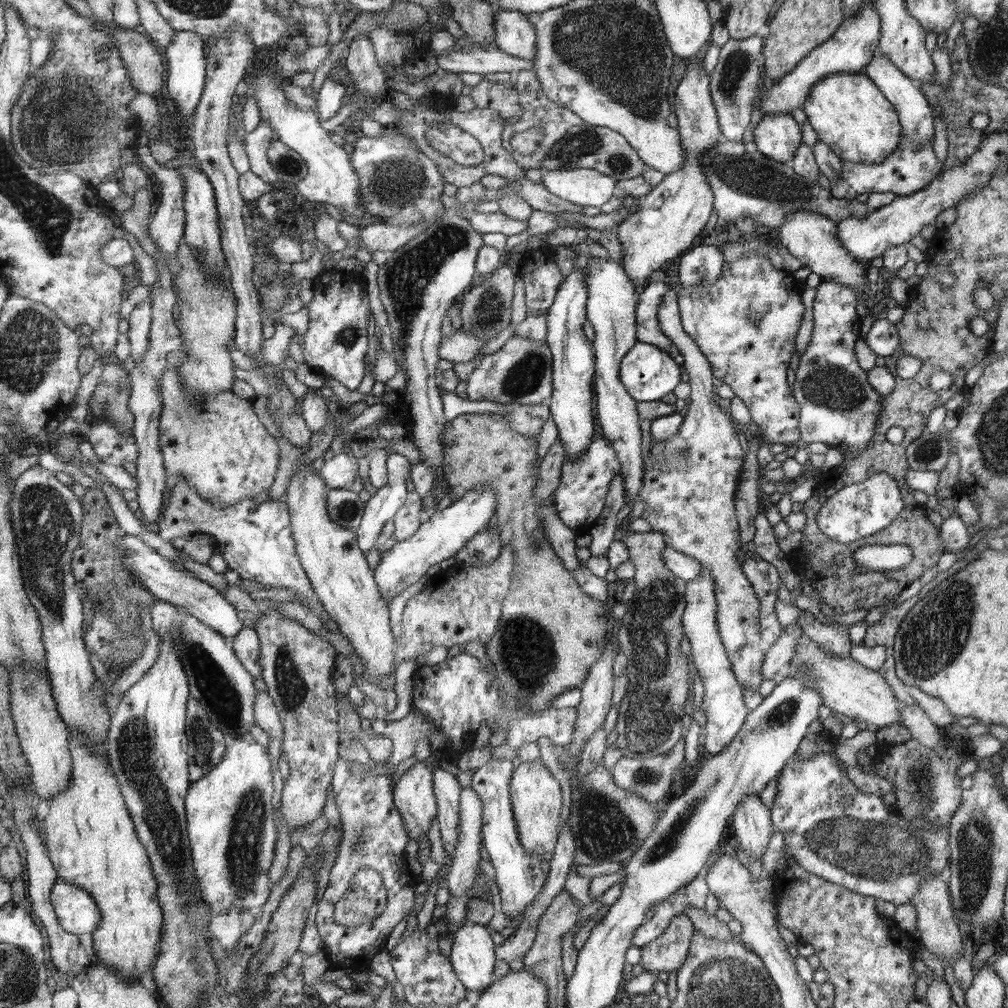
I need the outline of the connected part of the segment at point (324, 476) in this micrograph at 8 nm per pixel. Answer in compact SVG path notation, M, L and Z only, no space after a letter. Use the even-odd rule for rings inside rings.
M346 452L327 457L319 470L321 479L329 489L349 488L358 470L358 454L348 456Z

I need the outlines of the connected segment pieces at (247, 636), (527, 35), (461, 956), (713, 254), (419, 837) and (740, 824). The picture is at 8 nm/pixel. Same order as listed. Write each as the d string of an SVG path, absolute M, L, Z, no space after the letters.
M244 626L228 641L245 669L254 678L261 678L261 666L258 664L261 648L257 632L252 627Z
M499 10L495 13L496 46L516 58L532 61L538 53L538 34L527 14L517 10Z
M469 921L452 934L450 960L458 978L470 990L484 992L496 979L492 930Z
M715 245L693 247L678 262L678 278L684 288L709 285L719 277L725 261L722 251Z
M420 761L400 776L393 789L393 802L405 820L410 839L418 842L426 839L430 825L440 810L428 762Z
M748 794L744 797L734 813L733 821L738 846L750 855L750 859L761 859L778 830L773 826L772 812L761 802L760 796Z

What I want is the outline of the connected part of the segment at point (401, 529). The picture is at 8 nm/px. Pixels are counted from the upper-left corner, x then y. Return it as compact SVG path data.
M417 491L409 492L405 504L394 515L393 538L402 542L410 538L423 523L423 501Z

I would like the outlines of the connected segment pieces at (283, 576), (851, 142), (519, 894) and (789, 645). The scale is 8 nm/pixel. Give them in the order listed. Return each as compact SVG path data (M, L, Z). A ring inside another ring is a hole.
M179 481L170 490L170 497L163 509L164 517L159 521L158 536L164 542L172 542L175 538L188 535L208 535L217 542L216 552L221 553L226 561L227 568L237 572L244 580L254 581L266 588L287 588L296 592L298 598L303 599L303 605L308 606L317 614L325 625L324 633L327 631L326 619L329 614L323 609L323 604L317 599L316 593L307 578L298 555L295 551L295 540L289 524L289 510L287 504L278 500L267 500L257 503L254 498L247 496L241 502L228 508L216 509L209 505L186 481Z
M836 71L827 74L815 82L811 90L801 109L819 140L826 143L842 161L882 162L897 149L903 134L900 116L877 83L864 72Z
M490 759L474 773L472 789L482 801L482 844L495 868L496 884L500 891L502 913L506 917L522 919L526 907L547 884L547 873L540 867L541 860L530 855L520 845L520 837L512 813L510 780L514 764L509 759Z
M796 623L782 628L779 639L767 649L761 673L764 678L772 679L774 674L786 670L794 654L797 638L803 633L801 626Z

